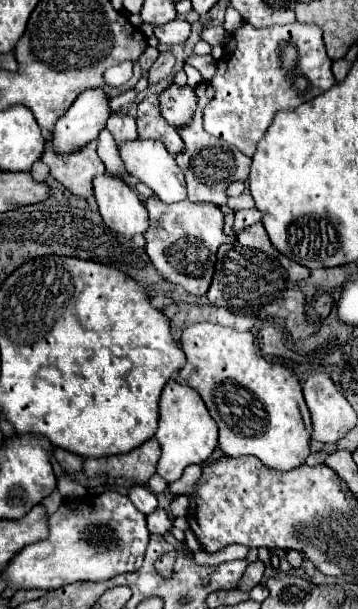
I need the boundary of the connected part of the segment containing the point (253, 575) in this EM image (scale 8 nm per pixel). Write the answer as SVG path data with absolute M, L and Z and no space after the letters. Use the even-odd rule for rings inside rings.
M262 560L250 562L244 576L238 580L238 590L252 590L256 584L260 584L262 574L264 574L264 562Z

